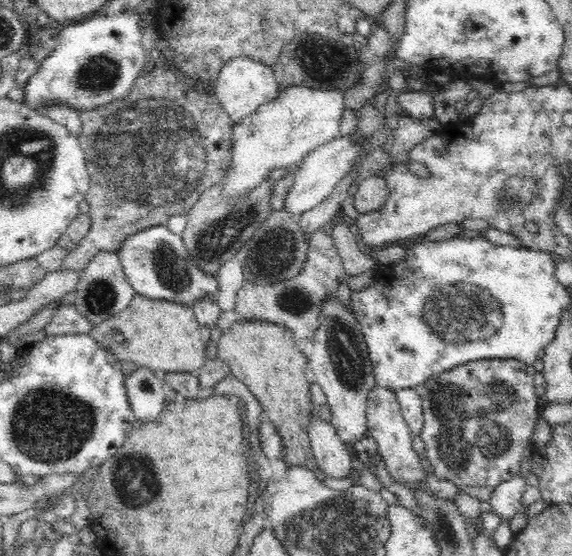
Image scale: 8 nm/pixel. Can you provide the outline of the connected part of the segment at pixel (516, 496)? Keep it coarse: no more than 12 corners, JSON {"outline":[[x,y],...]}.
{"outline":[[526,478],[495,486],[491,509],[501,520],[521,510]]}

